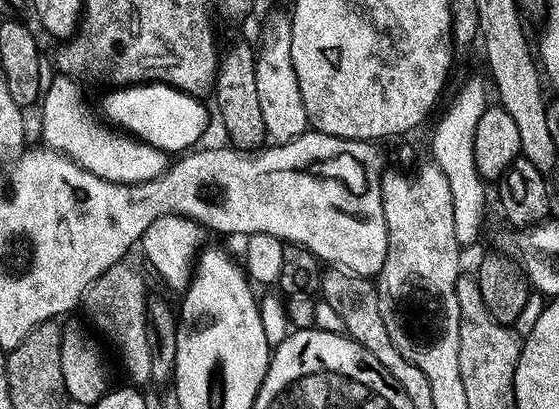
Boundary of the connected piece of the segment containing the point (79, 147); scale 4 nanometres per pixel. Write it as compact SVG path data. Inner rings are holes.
M59 72L47 83L39 104L23 109L24 132L27 141L40 141L45 147L63 152L79 167L97 177L117 184L136 184L148 181L167 171L169 157L159 148L138 141L128 134L117 134L117 129L104 126L82 101L83 85L65 72ZM40 136L41 140L36 140Z

